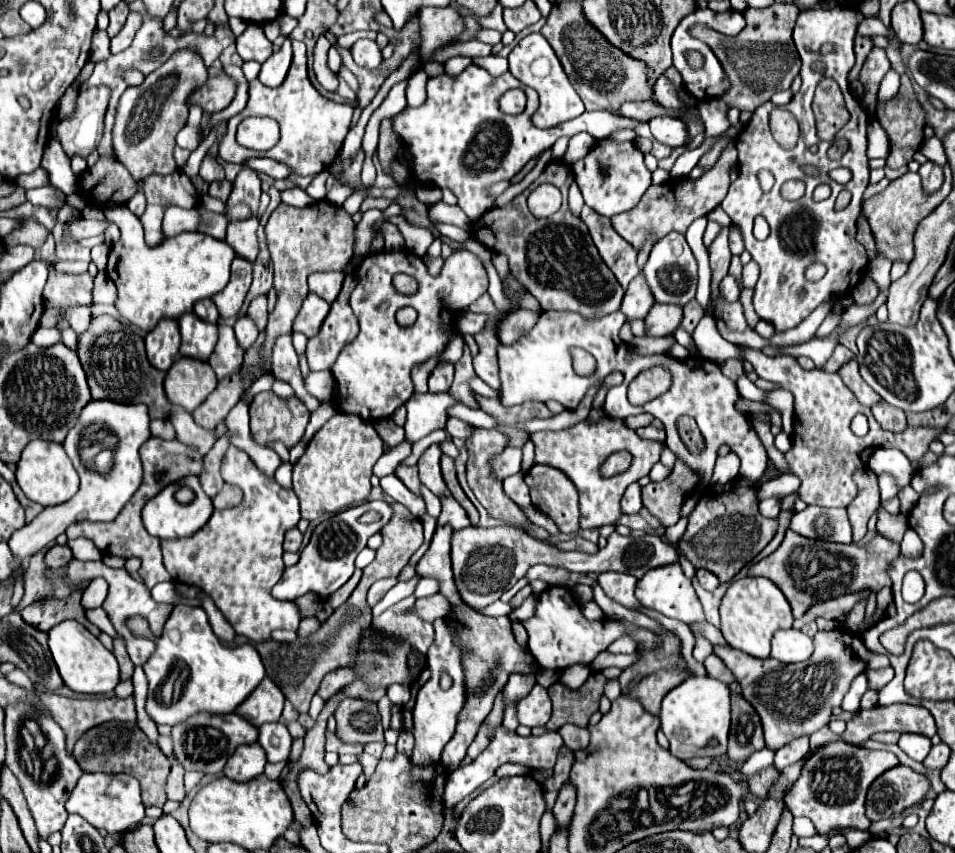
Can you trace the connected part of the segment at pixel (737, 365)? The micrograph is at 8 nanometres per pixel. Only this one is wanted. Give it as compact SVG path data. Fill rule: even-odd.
M728 359L728 361L724 361L720 367L722 367L724 375L728 375L728 377L730 377L730 379L734 379L734 381L736 381L736 377L738 377L738 375L742 375L742 373L744 373L742 363L740 363L740 361L736 361L736 359Z

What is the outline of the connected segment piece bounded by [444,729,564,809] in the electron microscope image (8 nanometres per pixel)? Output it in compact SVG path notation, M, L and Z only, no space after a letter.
M496 729L496 733L492 735L492 741L488 745L488 749L484 753L480 753L478 759L474 759L470 765L458 767L448 775L448 783L446 783L446 791L444 791L444 803L446 807L454 807L456 803L460 803L464 797L468 797L472 791L476 791L480 785L484 785L488 779L494 777L496 769L504 763L520 763L526 765L530 769L552 769L558 757L560 747L564 745L562 737L558 735L558 731L546 731L540 737L520 737L516 733L506 733L502 729Z

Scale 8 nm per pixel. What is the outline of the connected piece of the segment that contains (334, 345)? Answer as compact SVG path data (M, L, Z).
M346 275L340 295L330 307L328 317L324 319L320 333L308 339L306 357L310 371L322 371L334 365L336 357L344 349L344 345L352 343L358 335L358 319L350 309L350 293L356 287L356 277Z

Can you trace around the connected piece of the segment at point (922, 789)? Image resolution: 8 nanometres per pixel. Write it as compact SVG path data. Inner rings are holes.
M896 765L884 771L876 783L870 785L866 795L866 817L878 821L902 813L920 803L930 789L932 783L926 775L916 773L906 765Z

